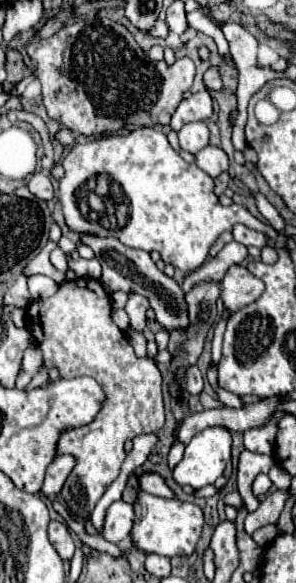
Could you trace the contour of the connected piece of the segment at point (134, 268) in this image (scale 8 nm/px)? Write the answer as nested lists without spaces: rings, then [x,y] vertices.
[[[79,235],[81,243],[89,245],[95,251],[97,261],[103,267],[103,277],[101,277],[101,285],[105,287],[105,291],[129,291],[133,289],[139,295],[145,295],[157,315],[157,323],[165,329],[183,329],[187,327],[187,305],[185,305],[185,295],[179,289],[179,283],[171,277],[167,277],[163,271],[159,271],[153,263],[153,259],[149,257],[147,251],[139,251],[133,247],[127,247],[123,243],[119,243],[119,239],[115,237],[99,237],[99,235]]]

